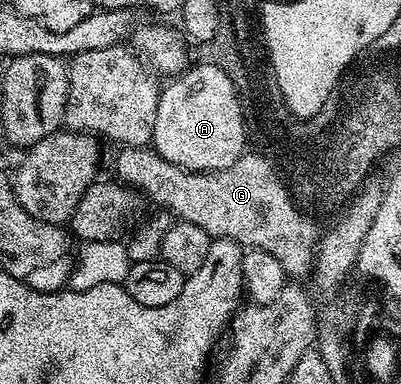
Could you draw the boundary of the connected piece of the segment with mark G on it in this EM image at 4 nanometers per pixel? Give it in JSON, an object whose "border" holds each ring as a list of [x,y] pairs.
{"border":[[[124,146],[116,151],[114,177],[139,190],[148,203],[164,206],[180,222],[205,228],[212,239],[228,238],[240,247],[269,252],[288,279],[303,280],[299,278],[312,273],[321,230],[293,197],[288,183],[279,179],[270,157],[245,152],[229,168],[197,172],[169,164],[147,146]]]}

